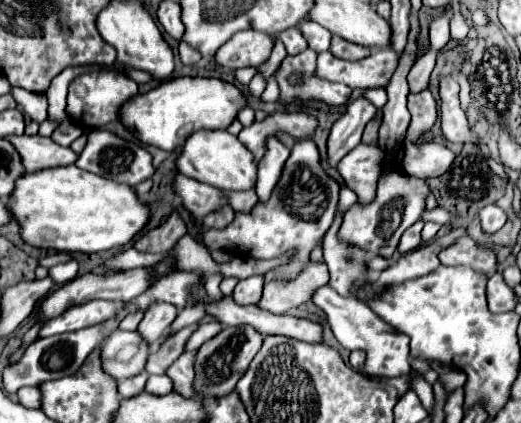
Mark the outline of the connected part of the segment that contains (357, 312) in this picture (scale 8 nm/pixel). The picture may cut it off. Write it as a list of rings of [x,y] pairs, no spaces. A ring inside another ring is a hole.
[[[329,286],[319,288],[319,292],[315,292],[311,302],[327,314],[327,322],[341,346],[345,346],[347,350],[349,348],[365,350],[367,360],[365,360],[363,372],[367,372],[369,376],[387,376],[387,378],[405,376],[411,372],[411,368],[409,368],[409,338],[405,334],[397,332],[395,328],[391,328],[389,324],[385,324],[383,320],[379,320],[379,316],[365,302],[361,302],[357,298],[343,298]]]

